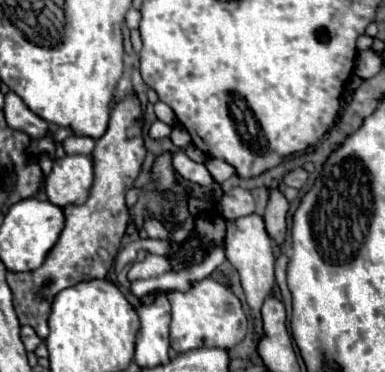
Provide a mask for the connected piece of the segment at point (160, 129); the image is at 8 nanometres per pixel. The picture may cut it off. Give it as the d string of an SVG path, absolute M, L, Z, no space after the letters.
M156 120L156 122L148 128L148 136L150 136L150 138L166 138L166 136L170 136L170 130L172 130L172 128L170 128L168 124Z

